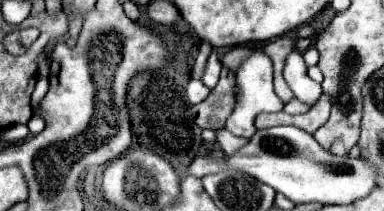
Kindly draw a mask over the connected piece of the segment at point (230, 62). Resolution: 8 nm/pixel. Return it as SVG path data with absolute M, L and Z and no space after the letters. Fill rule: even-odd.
M236 46L236 48L228 50L228 52L222 56L222 64L224 64L226 68L230 68L230 70L236 72L238 66L240 66L240 62L242 62L244 58L248 58L250 52L252 52L250 46Z

